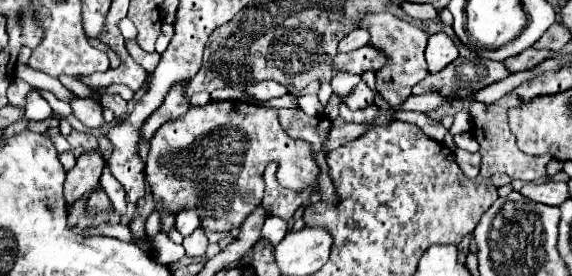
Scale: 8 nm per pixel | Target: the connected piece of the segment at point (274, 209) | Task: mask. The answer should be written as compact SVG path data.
M270 163L264 171L264 181L266 181L266 193L264 193L264 199L262 199L262 205L264 209L270 213L270 215L276 215L276 217L282 217L282 219L292 219L292 215L296 213L296 209L308 199L308 195L314 191L314 189L304 189L304 191L292 191L292 189L284 189L278 179L276 179L276 169L278 165L276 163Z

